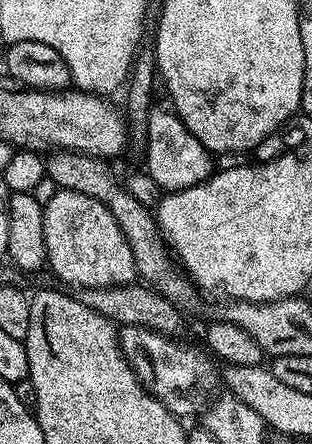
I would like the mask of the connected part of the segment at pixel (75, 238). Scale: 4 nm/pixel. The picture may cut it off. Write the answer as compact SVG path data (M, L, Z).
M59 190L43 209L46 266L57 278L80 287L116 287L136 282L133 252L112 213L84 193Z

